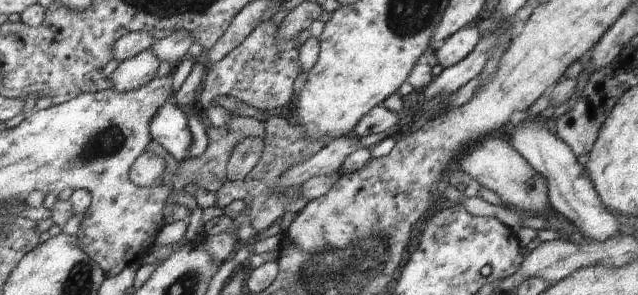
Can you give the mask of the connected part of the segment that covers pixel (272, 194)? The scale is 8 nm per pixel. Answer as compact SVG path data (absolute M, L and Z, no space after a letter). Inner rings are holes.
M270 117L265 122L267 133L265 140L265 151L256 165L256 168L239 181L226 181L225 185L217 192L217 204L219 207L226 208L233 202L244 201L249 206L251 226L256 232L269 234L276 229L279 220L286 212L286 206L298 198L302 198L303 194L298 187L288 187L280 189L281 179L285 174L293 168L294 165L306 162L312 157L315 157L318 152L326 148L329 142L326 139L319 138L318 140L307 139L305 128L297 123L290 124L286 118Z

